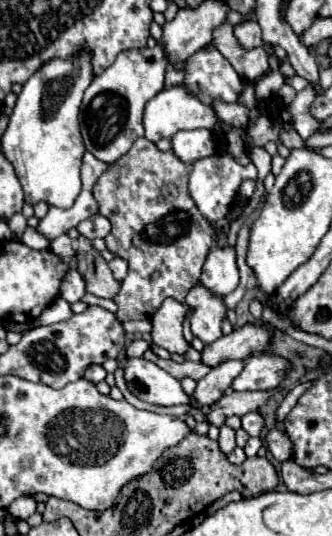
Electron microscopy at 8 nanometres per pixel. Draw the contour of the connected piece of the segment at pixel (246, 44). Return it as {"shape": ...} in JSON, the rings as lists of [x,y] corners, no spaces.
{"shape":[[[246,22],[246,24],[234,26],[234,36],[242,48],[256,48],[264,44],[258,22]]]}

